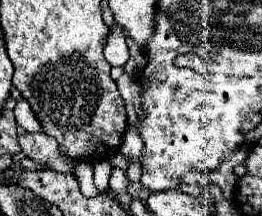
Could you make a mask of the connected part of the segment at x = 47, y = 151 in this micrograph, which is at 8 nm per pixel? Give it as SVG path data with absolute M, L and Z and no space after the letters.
M25 132L19 136L19 146L23 154L35 162L47 164L55 172L71 172L75 168L75 162L63 158L59 154L57 142L53 136L45 132Z

